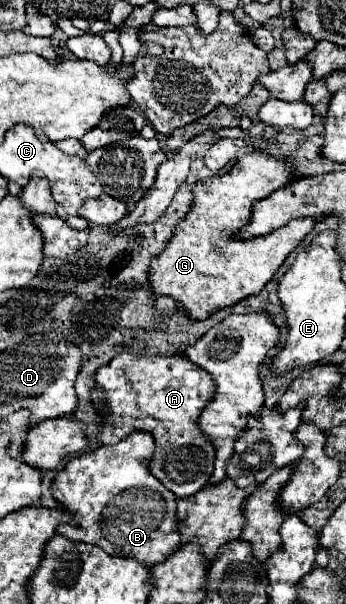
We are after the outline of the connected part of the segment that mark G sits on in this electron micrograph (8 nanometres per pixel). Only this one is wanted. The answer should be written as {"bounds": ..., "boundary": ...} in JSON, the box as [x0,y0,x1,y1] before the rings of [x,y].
{"bounds":[148,152,318,320],"boundary":[[[264,152],[244,154],[228,174],[196,182],[188,214],[178,222],[172,240],[154,256],[148,268],[152,300],[158,296],[176,298],[190,320],[204,320],[222,308],[234,306],[246,296],[258,294],[274,276],[286,256],[302,242],[318,220],[298,218],[286,226],[252,240],[234,240],[234,234],[248,224],[252,204],[292,182],[292,166]]]}

